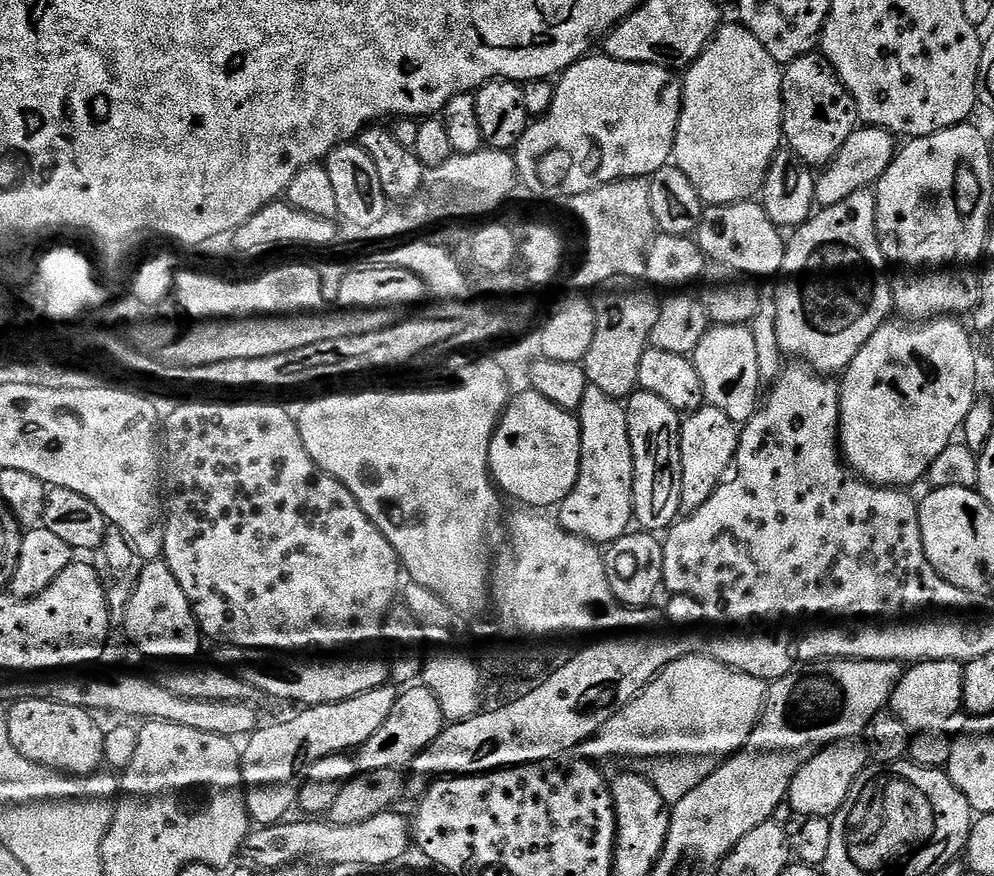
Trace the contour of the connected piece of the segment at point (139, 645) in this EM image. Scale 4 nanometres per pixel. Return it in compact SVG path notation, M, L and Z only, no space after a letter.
M162 558L145 563L142 574L138 578L138 586L130 598L130 606L126 606L124 611L122 627L124 627L125 634L132 639L129 640L131 647L137 648L145 658L152 659L153 656L156 660L180 662L176 660L188 660L200 652L202 633L199 624L196 623L196 616L192 612L192 607L182 590L182 586L178 586L178 578L174 578L170 566Z

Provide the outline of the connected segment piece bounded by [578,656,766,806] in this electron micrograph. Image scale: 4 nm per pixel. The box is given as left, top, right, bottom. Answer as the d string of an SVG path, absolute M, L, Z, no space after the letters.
M684 656L660 671L625 708L618 710L618 714L602 726L602 730L581 744L578 752L583 759L590 761L625 760L628 763L625 765L645 776L671 806L682 802L694 786L698 786L728 757L743 748L760 722L765 695L766 684L763 680L705 656Z

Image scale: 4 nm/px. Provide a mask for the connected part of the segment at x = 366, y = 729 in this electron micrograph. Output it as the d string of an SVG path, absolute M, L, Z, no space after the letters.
M385 686L346 698L346 702L334 702L322 706L301 707L297 716L281 724L268 724L256 729L247 737L240 757L240 773L244 779L244 801L248 807L248 819L253 825L279 824L291 808L297 807L300 791L312 767L322 758L351 753L360 748L386 722L390 710L394 710L397 689Z

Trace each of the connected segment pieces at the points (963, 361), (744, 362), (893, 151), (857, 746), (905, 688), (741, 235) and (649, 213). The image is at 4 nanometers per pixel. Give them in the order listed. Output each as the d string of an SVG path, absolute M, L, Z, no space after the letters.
M941 318L938 320L925 320L923 322L899 322L892 324L886 322L858 350L858 354L848 364L842 373L840 386L840 451L842 459L849 469L862 480L869 484L878 484L882 488L907 489L908 484L916 484L923 481L928 475L931 463L934 462L942 450L946 450L948 444L957 439L958 433L963 429L966 422L966 414L970 414L970 406L978 398L976 392L976 352L972 349L972 340L968 337L969 329L960 325L961 321L956 318Z
M739 324L709 327L708 333L704 335L702 342L698 342L698 346L692 351L690 357L698 370L698 378L702 378L705 401L711 407L722 410L722 414L726 414L726 418L730 418L737 426L747 424L748 419L755 414L758 401L762 396L762 388L760 392L760 348L756 345L756 336L751 332L752 330L751 327Z
M858 126L850 138L846 138L842 150L830 163L823 165L822 171L816 176L816 203L820 208L838 206L850 194L871 189L886 174L890 162L896 157L898 151L897 137L884 128L871 126Z
M859 739L840 740L836 744L829 744L827 748L821 748L818 754L814 754L798 770L798 774L792 779L792 785L788 788L787 803L797 817L835 816L837 810L846 802L850 794L850 786L869 767L870 757L868 749L864 747Z
M922 660L913 664L901 676L892 692L890 711L907 726L917 732L939 732L962 712L962 678L964 664L959 660Z
M752 200L705 207L694 239L711 263L713 260L714 263L729 268L732 271L729 273L744 278L777 275L784 261L785 233L768 217L763 203Z
M647 179L615 180L612 184L595 188L593 192L573 196L567 204L569 210L580 219L581 226L588 231L584 261L572 280L576 287L573 289L596 288L619 276L625 276L628 282L646 277L646 254L658 235Z

